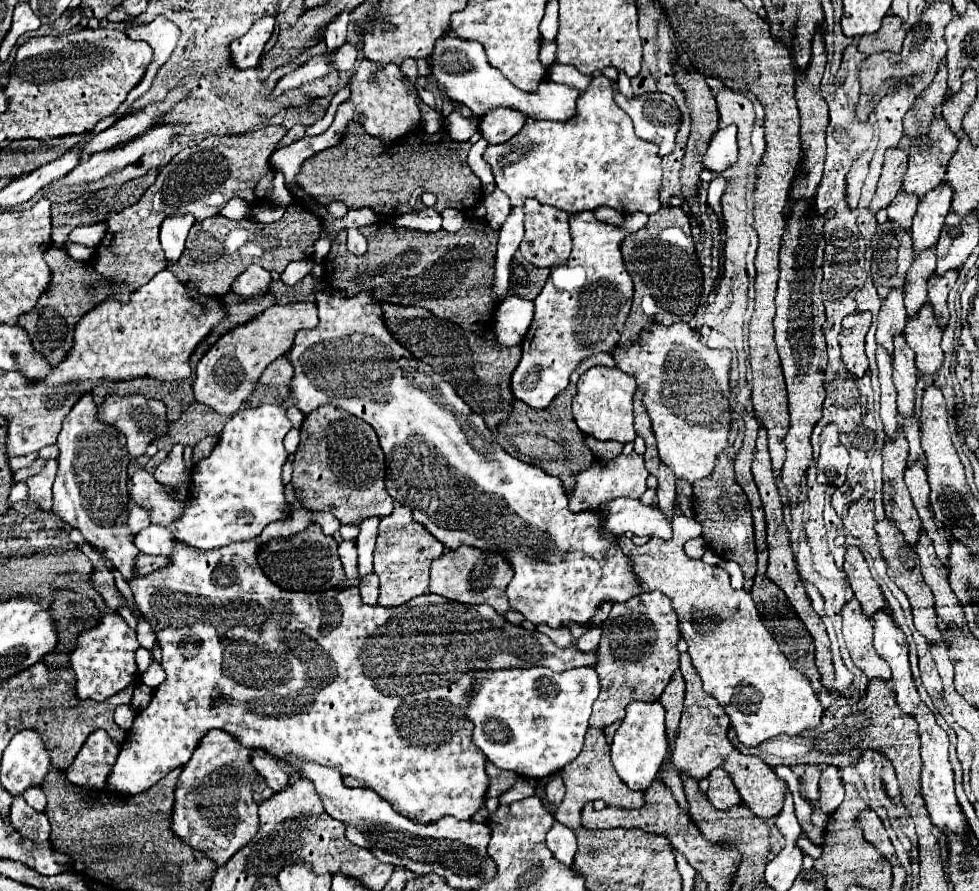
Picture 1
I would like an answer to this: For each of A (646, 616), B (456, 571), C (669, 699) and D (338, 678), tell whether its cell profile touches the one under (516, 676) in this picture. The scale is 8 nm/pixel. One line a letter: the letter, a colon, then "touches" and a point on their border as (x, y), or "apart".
A: touches (597, 697)
B: apart
C: apart
D: touches (505, 669)

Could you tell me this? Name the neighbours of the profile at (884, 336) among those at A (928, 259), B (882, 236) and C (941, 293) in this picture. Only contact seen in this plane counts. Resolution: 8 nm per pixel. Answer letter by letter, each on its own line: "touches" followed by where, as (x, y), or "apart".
A: touches (904, 304)
B: touches (890, 290)
C: apart

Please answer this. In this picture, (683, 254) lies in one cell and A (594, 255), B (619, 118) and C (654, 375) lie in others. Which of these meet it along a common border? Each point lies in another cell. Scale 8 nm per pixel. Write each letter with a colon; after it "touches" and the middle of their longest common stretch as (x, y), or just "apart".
A: touches (630, 275)
B: touches (656, 212)
C: touches (636, 336)

